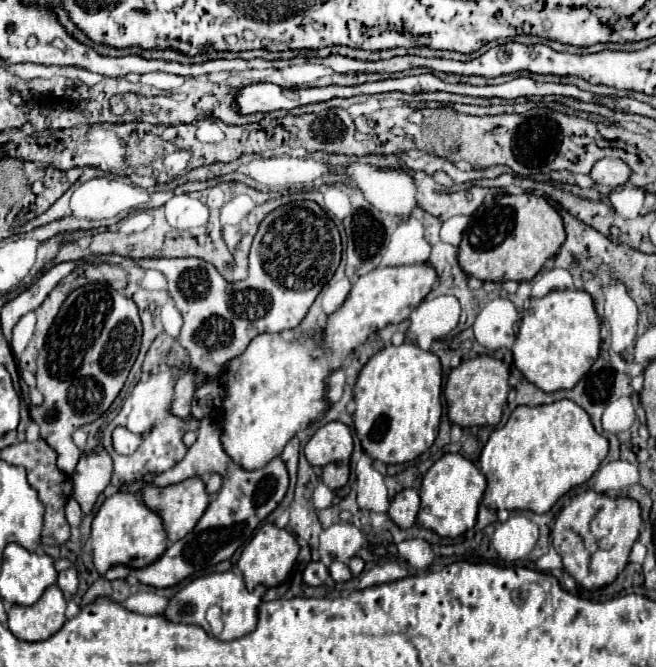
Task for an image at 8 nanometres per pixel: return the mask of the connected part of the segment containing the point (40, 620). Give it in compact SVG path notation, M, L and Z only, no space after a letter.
M52 584L50 588L46 588L46 592L36 604L12 606L8 610L8 628L18 640L48 640L66 622L64 610L66 600L62 596L62 590L56 584Z

